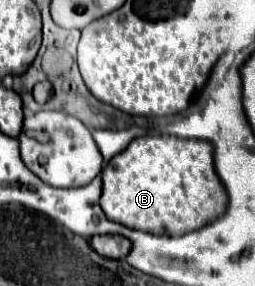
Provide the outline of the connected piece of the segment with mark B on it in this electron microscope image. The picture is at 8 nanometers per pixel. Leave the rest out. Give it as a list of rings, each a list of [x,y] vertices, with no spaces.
[[[145,135],[133,139],[101,173],[103,213],[125,227],[157,235],[181,235],[217,219],[227,207],[227,191],[213,167],[213,145],[201,139]]]

